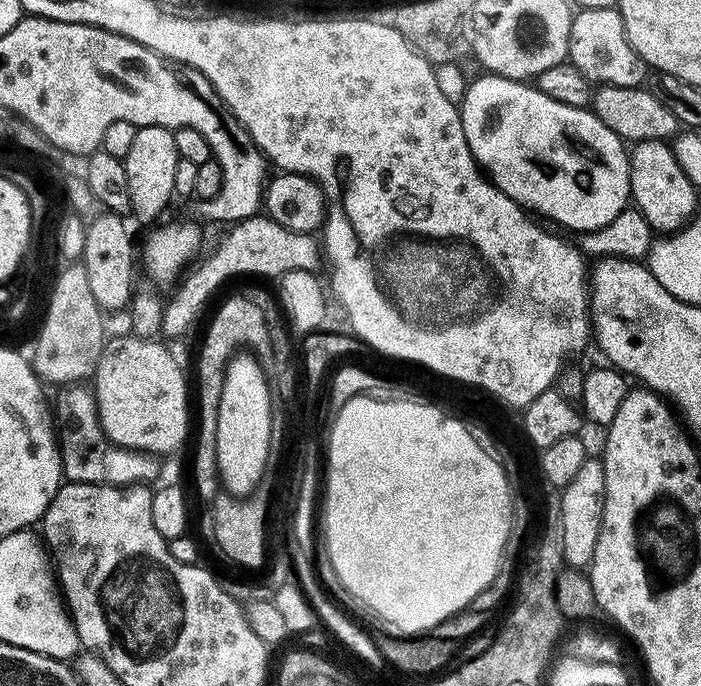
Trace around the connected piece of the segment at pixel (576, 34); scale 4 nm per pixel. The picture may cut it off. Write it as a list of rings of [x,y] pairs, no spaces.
[[[617,7],[606,10],[580,8],[573,15],[568,60],[581,71],[587,80],[600,86],[609,84],[638,88],[645,83],[644,59],[637,54],[634,46],[630,46],[630,38],[626,34],[626,26],[622,22],[622,14]]]

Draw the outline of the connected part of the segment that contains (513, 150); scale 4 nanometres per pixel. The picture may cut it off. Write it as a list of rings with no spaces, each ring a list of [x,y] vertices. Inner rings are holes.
[[[480,74],[476,81],[473,79],[458,107],[472,157],[497,188],[529,213],[557,220],[562,227],[573,228],[574,233],[581,234],[598,231],[629,207],[632,195],[629,149],[625,141],[587,107],[563,104],[547,97],[531,83],[491,74]]]

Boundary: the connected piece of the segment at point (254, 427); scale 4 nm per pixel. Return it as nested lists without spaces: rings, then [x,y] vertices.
[[[237,354],[224,372],[222,398],[216,415],[216,467],[223,491],[234,496],[248,496],[268,468],[271,450],[272,408],[267,379],[259,361],[252,354]]]

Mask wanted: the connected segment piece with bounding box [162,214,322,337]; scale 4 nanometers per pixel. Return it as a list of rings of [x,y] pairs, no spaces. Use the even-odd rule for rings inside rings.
[[[266,214],[239,220],[225,232],[228,233],[183,273],[182,279],[175,285],[176,293],[167,297],[162,314],[162,333],[165,337],[186,335],[196,315],[203,310],[204,303],[235,276],[279,278],[287,272],[312,272],[315,264],[322,260],[322,244],[313,233],[286,230],[286,226],[278,226],[278,222]]]

